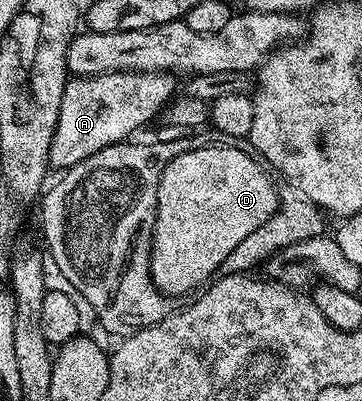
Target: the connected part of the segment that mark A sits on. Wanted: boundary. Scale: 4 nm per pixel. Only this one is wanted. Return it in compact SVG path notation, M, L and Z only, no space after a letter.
M122 70L116 74L102 74L92 78L72 77L61 96L61 112L57 116L57 128L49 148L49 166L52 171L66 172L71 167L81 164L89 156L101 152L101 148L115 146L118 142L130 139L134 130L142 128L146 122L161 114L176 93L176 79L162 70L141 72L140 70Z

